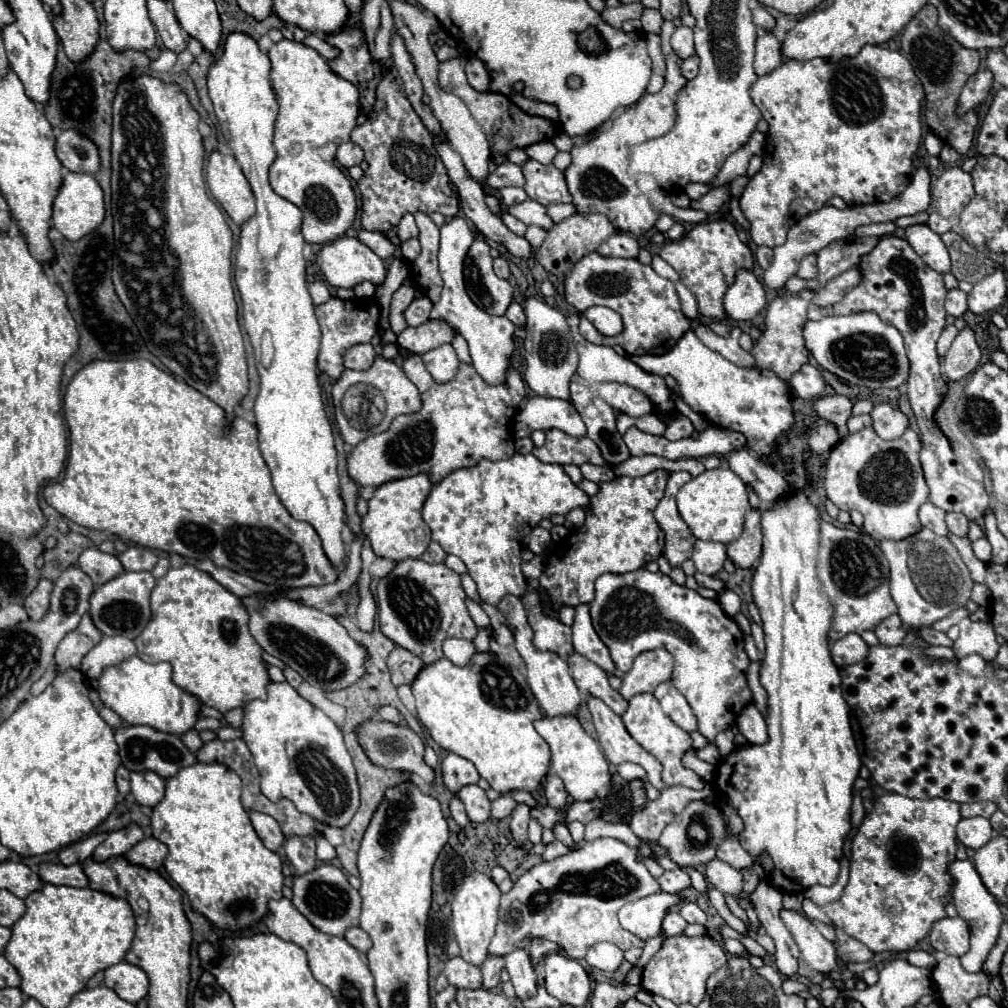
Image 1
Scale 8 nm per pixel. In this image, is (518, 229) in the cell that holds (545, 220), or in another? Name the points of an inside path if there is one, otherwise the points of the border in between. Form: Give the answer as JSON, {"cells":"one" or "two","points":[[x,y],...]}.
{"cells":"two","points":[[506,209],[511,215],[514,215],[528,226]]}

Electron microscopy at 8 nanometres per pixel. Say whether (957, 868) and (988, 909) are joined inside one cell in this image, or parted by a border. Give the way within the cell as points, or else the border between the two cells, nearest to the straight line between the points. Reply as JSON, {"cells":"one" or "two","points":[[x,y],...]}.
{"cells":"one","points":[[972,887]]}

